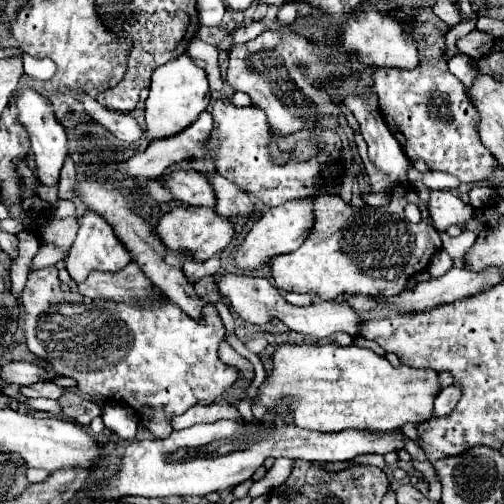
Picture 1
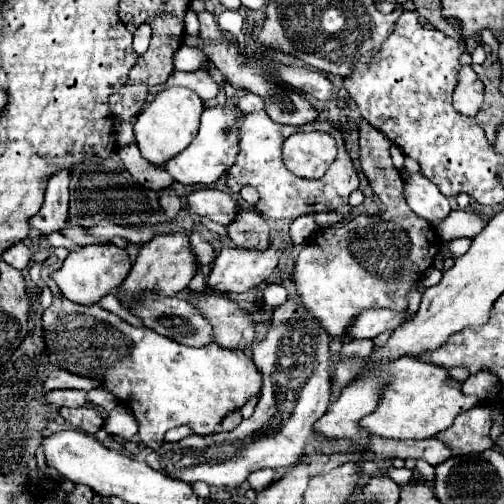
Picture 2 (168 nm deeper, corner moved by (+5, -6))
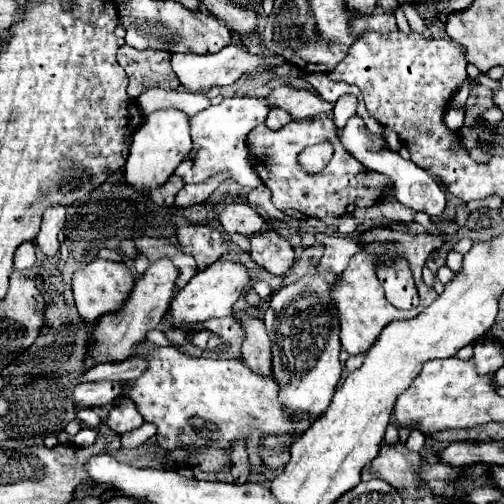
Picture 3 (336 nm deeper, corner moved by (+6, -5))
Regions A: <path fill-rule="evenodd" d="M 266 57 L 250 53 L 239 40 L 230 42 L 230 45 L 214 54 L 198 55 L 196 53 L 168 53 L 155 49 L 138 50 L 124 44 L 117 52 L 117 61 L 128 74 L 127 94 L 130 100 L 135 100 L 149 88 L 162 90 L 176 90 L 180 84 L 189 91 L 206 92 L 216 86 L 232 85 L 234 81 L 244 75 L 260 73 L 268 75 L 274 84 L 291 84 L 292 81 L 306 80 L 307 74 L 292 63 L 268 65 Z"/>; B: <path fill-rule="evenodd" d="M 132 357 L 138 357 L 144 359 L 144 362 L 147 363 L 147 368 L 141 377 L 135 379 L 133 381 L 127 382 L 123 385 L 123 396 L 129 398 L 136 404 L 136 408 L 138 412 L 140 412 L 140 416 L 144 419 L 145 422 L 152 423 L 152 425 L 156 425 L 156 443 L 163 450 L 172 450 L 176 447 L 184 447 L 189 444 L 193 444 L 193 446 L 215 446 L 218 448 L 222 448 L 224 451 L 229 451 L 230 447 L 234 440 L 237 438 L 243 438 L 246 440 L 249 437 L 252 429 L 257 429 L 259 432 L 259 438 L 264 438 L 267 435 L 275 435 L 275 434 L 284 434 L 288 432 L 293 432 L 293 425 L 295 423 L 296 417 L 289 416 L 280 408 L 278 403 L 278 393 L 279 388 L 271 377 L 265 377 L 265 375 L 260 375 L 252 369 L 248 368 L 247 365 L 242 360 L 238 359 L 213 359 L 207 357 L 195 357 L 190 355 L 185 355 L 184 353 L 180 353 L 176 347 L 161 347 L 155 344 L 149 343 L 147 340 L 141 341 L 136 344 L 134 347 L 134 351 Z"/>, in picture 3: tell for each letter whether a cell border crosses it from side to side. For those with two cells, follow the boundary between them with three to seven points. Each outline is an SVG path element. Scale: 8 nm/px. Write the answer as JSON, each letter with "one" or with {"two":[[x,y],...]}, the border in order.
{"A":{"two":[[171,54],[171,69],[180,83]]},"B":"one"}

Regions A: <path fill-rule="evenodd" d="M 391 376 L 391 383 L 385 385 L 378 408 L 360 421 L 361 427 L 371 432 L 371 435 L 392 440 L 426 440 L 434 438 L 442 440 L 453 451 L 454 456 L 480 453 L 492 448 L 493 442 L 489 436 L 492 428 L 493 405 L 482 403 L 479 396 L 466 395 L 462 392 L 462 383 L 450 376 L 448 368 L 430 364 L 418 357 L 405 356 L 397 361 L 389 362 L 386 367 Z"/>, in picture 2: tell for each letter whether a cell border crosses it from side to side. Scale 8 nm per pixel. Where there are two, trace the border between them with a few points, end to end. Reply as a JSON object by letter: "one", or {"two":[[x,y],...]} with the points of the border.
{"A":{"two":[[482,403],[463,411],[449,427],[441,431],[436,437]]}}

